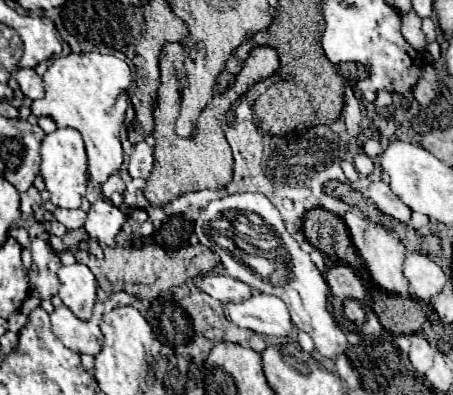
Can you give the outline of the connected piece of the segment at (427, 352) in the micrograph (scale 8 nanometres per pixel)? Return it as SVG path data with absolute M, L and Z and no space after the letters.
M414 333L410 347L410 361L414 369L418 373L426 373L432 367L432 357L434 357L434 349L430 347L430 343L420 333Z

